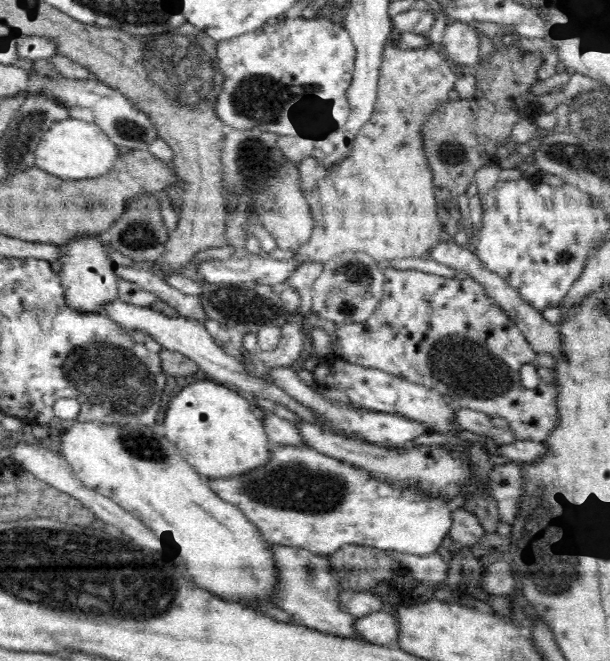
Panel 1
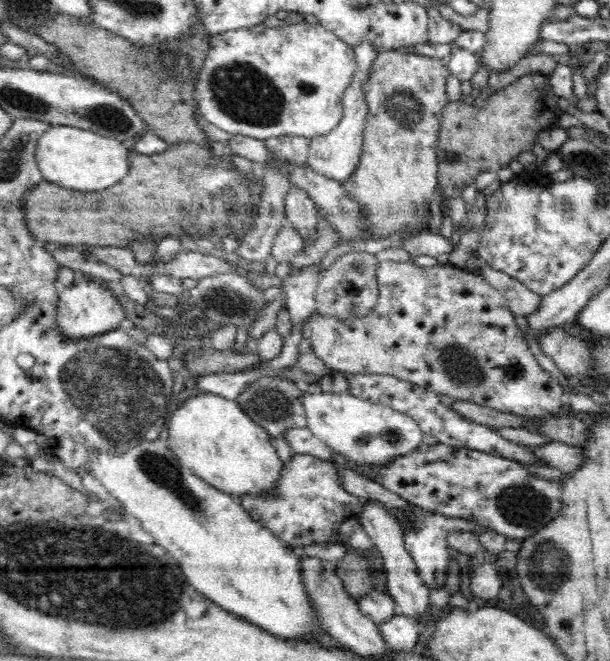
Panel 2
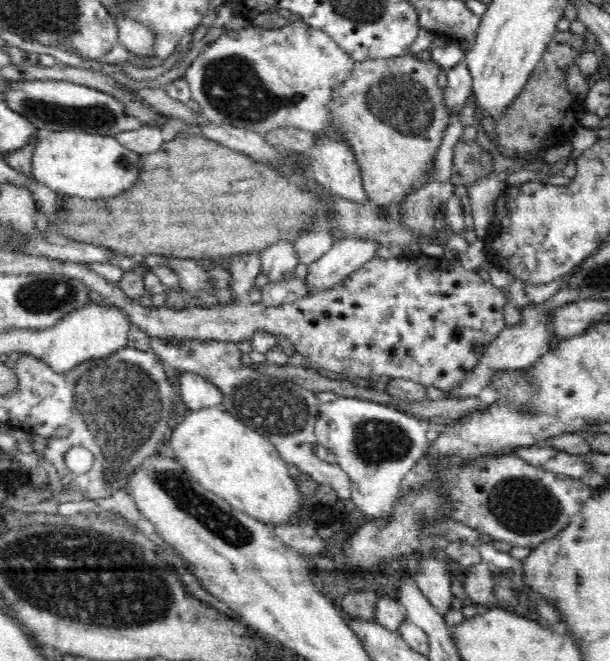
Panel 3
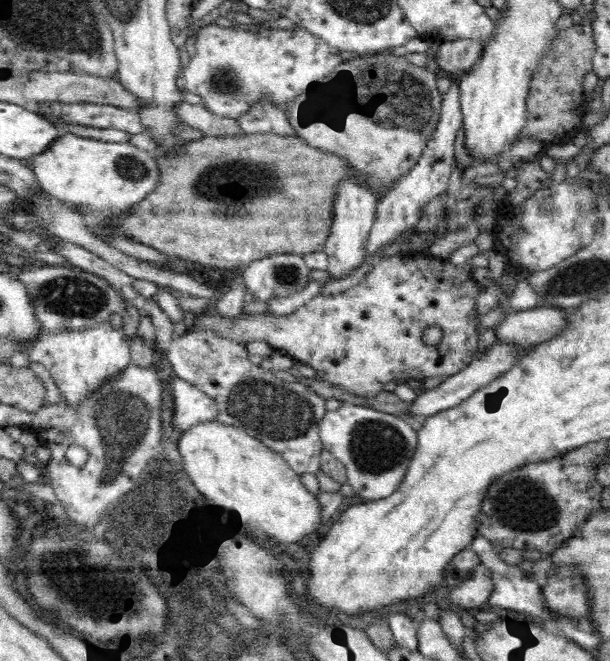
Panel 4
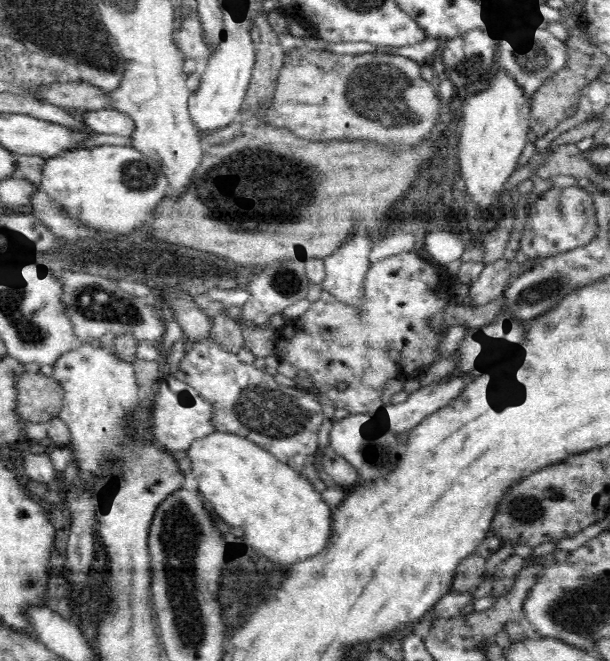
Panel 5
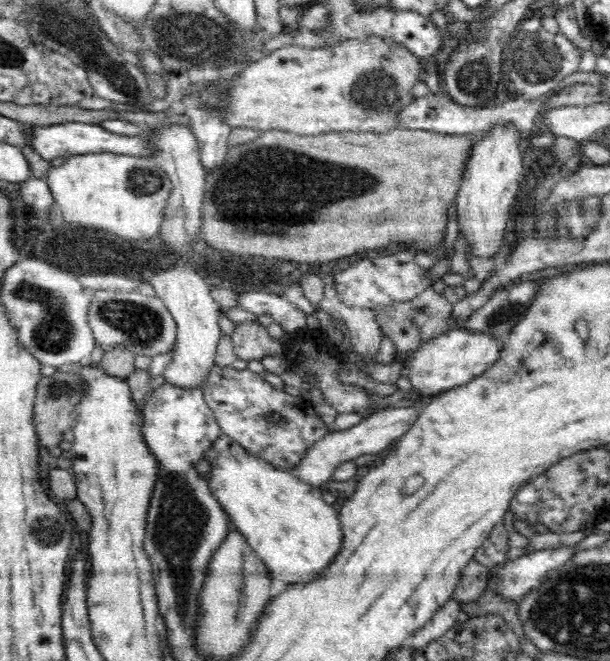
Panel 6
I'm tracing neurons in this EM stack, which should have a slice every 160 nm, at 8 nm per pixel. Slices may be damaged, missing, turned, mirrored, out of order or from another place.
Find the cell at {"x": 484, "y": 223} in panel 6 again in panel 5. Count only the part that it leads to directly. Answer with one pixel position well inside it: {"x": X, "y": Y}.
{"x": 495, "y": 123}

